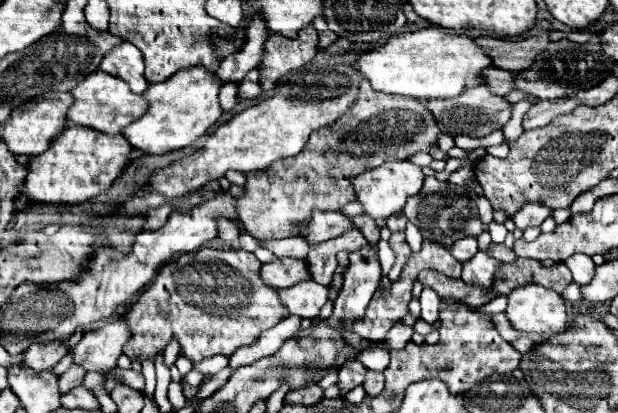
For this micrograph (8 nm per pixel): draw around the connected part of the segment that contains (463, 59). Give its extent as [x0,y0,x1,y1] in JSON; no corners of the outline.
[357,27,491,99]

